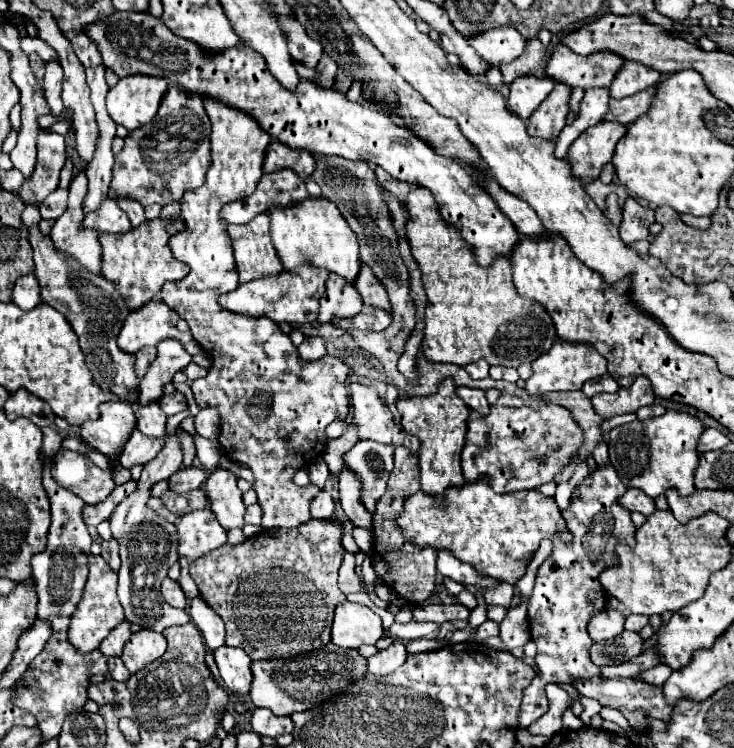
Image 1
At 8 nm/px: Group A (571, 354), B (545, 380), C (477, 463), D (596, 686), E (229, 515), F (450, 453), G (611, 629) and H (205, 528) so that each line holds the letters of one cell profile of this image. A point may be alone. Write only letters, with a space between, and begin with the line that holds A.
A B
C
D
E
F
G
H

